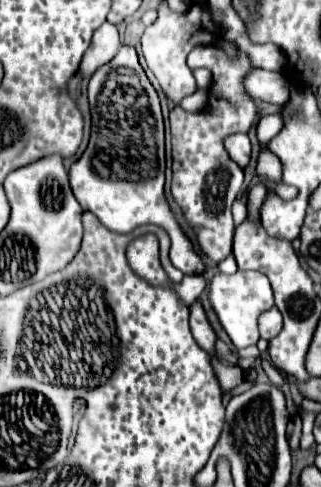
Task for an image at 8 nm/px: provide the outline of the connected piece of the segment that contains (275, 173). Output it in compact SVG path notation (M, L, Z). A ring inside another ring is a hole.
M260 152L256 172L258 172L258 176L264 176L264 178L274 180L274 182L280 182L280 176L282 176L280 160L272 152Z

